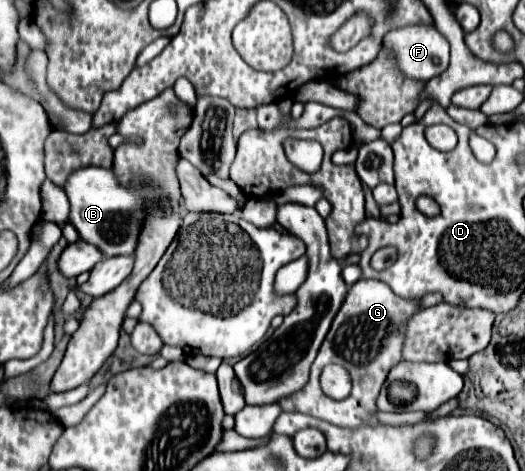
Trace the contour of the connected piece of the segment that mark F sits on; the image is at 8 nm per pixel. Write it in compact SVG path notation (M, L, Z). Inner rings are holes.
M406 26L392 30L384 36L384 44L396 54L402 74L416 80L430 80L442 74L450 62L450 44L434 26Z

